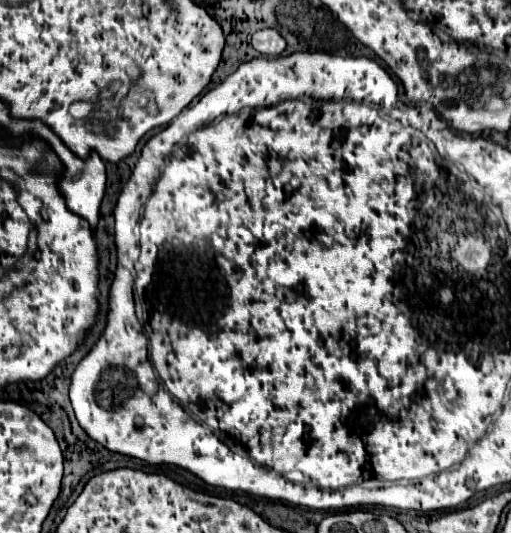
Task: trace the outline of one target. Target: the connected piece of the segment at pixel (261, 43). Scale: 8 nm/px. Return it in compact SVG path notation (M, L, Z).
M262 29L262 31L252 35L252 47L256 51L260 51L262 55L276 57L276 55L280 55L284 51L286 41L282 39L282 35L276 29Z

